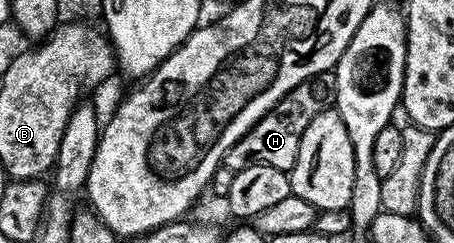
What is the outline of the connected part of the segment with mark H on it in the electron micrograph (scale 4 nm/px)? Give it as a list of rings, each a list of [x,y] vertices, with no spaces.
[[[335,73],[316,74],[313,78],[303,80],[303,84],[291,88],[291,92],[287,92],[287,96],[280,98],[273,110],[268,110],[241,139],[227,151],[223,163],[224,169],[227,168],[229,172],[236,172],[247,168],[251,164],[271,164],[271,168],[279,168],[286,172],[292,170],[295,164],[295,156],[299,156],[299,144],[303,140],[303,132],[307,132],[307,124],[311,124],[311,120],[315,120],[315,116],[319,116],[325,110],[330,109],[336,101]]]

